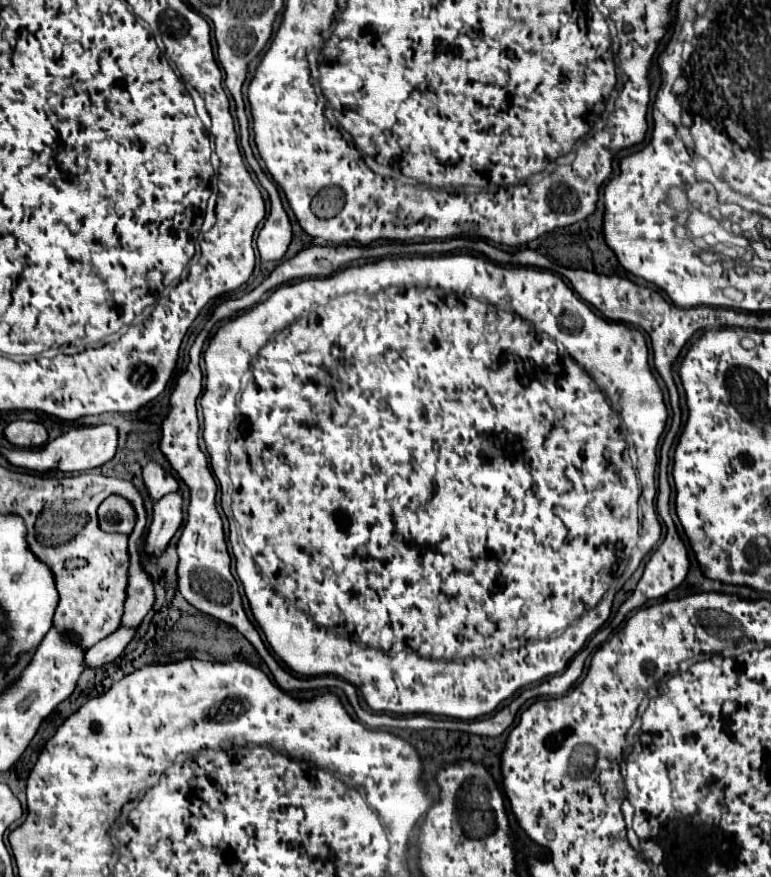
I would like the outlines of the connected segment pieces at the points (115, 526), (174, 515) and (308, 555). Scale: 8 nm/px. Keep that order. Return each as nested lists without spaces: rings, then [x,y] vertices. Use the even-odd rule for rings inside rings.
[[[109,496],[97,510],[99,528],[111,534],[129,534],[135,526],[135,510],[121,496]]]
[[[175,492],[175,494],[161,498],[153,506],[153,520],[149,524],[149,530],[145,536],[145,548],[143,548],[147,556],[161,556],[169,540],[175,536],[183,520],[181,502],[183,502],[181,494]]]
[[[471,254],[383,258],[383,260],[377,260],[371,264],[363,264],[363,266],[349,266],[333,276],[305,278],[293,284],[287,284],[287,286],[279,286],[265,302],[259,302],[251,310],[225,322],[215,332],[215,336],[209,340],[209,346],[207,346],[203,358],[205,358],[206,376],[205,391],[200,397],[201,410],[203,410],[203,440],[205,440],[207,452],[211,456],[211,470],[217,476],[221,489],[220,505],[230,524],[229,542],[232,552],[235,554],[235,570],[243,584],[245,596],[249,600],[253,618],[261,626],[273,652],[293,672],[297,672],[301,676],[343,678],[363,694],[367,706],[373,712],[433,714],[437,717],[475,720],[479,716],[491,714],[503,700],[511,698],[519,688],[525,688],[529,684],[545,680],[547,676],[555,676],[555,674],[563,672],[565,666],[569,664],[569,660],[583,648],[587,638],[591,634],[595,634],[603,626],[603,622],[609,618],[615,594],[621,590],[625,580],[639,568],[641,560],[655,548],[655,544],[661,538],[661,524],[659,524],[657,512],[655,512],[655,494],[657,494],[655,470],[657,470],[657,444],[659,444],[659,438],[667,424],[667,408],[663,404],[661,388],[649,370],[645,338],[637,328],[631,328],[623,322],[609,322],[603,316],[595,314],[583,300],[579,300],[575,296],[575,292],[563,282],[558,274],[549,270],[523,266],[501,266],[501,264],[495,264],[485,258],[475,258]],[[555,340],[561,342],[561,346],[557,346]],[[245,374],[249,376],[249,380],[247,380],[245,388],[241,388]]]

